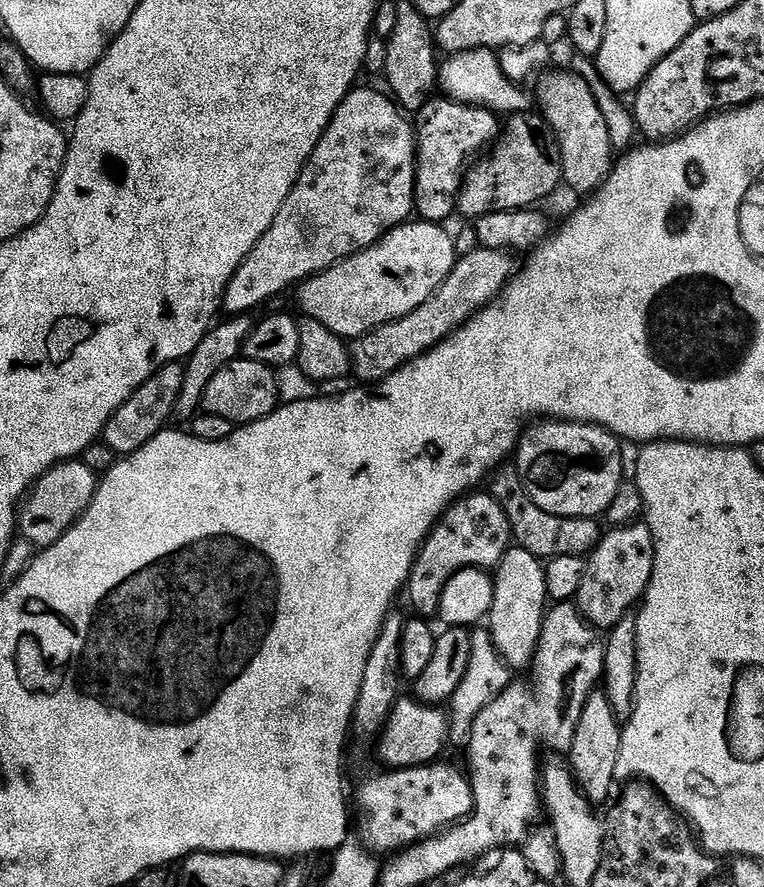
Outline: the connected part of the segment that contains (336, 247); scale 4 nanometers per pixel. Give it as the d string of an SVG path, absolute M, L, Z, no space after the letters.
M353 87L338 106L312 157L308 159L304 173L286 198L282 210L278 210L278 218L274 218L270 230L266 230L242 266L238 266L234 278L230 278L222 301L223 311L228 316L251 313L251 308L282 295L287 288L295 289L311 276L334 267L340 260L377 244L387 232L413 215L416 189L416 138L413 125L403 120L405 117L401 109L383 91L380 93L372 88L360 87Z

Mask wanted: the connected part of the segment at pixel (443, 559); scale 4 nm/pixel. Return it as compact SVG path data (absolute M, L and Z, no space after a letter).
M473 490L458 500L453 500L444 515L437 520L436 525L424 539L424 544L416 551L416 557L412 563L412 569L408 575L406 585L406 597L412 608L429 608L432 614L439 613L442 590L446 590L446 582L458 574L458 570L467 568L483 568L485 570L495 569L500 559L513 547L512 527L510 518L506 518L506 510L492 497L491 491Z

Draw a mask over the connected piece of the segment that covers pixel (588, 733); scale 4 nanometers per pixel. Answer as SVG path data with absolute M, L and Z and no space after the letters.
M593 691L592 695L586 698L586 706L582 706L582 718L578 722L578 730L574 730L572 748L566 753L566 760L576 778L576 783L593 805L600 806L612 792L612 784L614 785L616 780L621 731L621 721L614 714L603 691Z

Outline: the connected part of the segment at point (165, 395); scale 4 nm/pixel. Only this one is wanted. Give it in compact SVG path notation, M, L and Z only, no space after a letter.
M183 363L167 364L157 370L145 384L138 386L127 402L116 411L106 422L102 433L103 443L108 443L117 457L131 456L133 452L146 446L150 438L169 427L168 419L173 419L178 402L178 394L182 394L182 378L184 377Z

